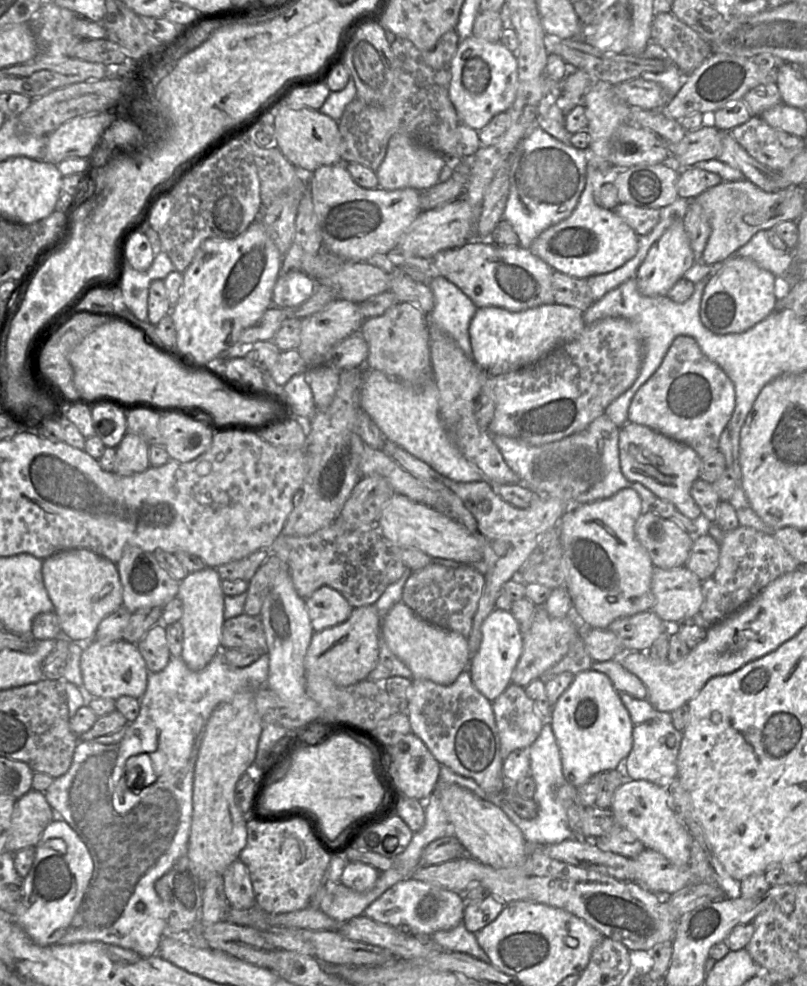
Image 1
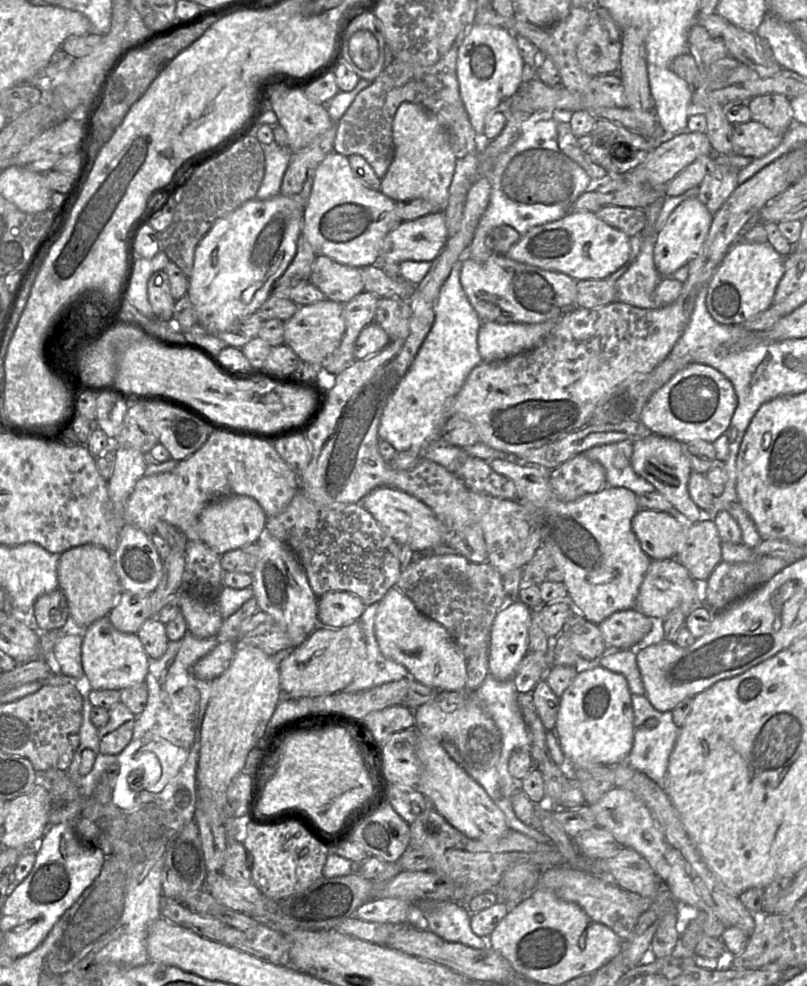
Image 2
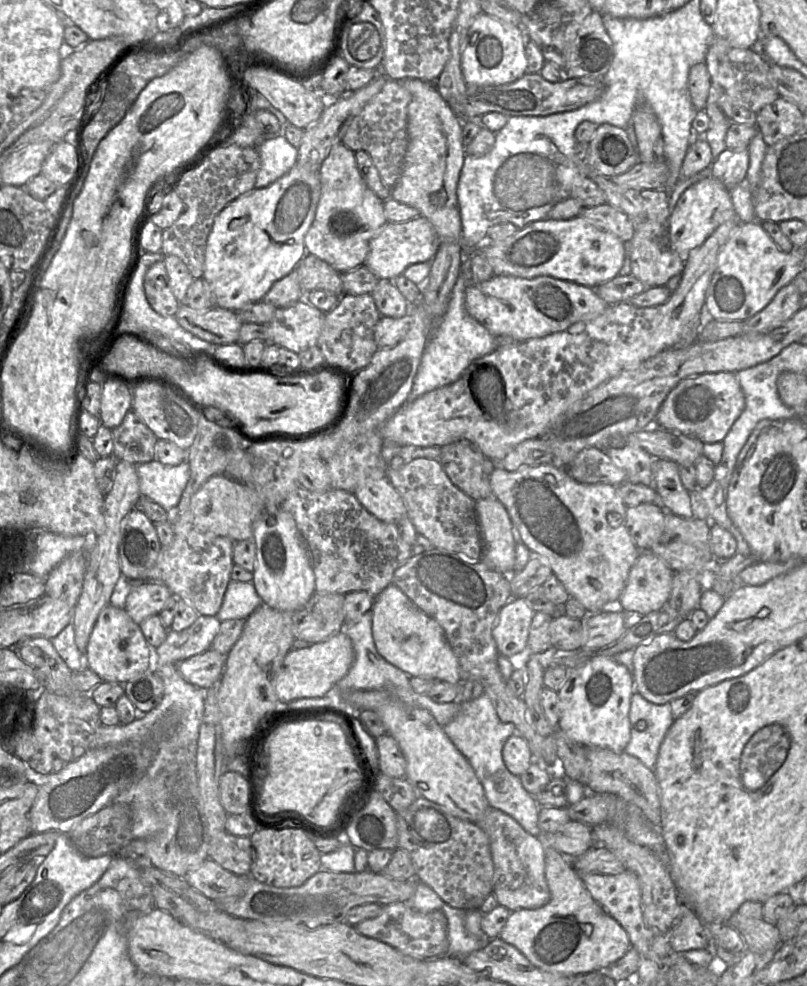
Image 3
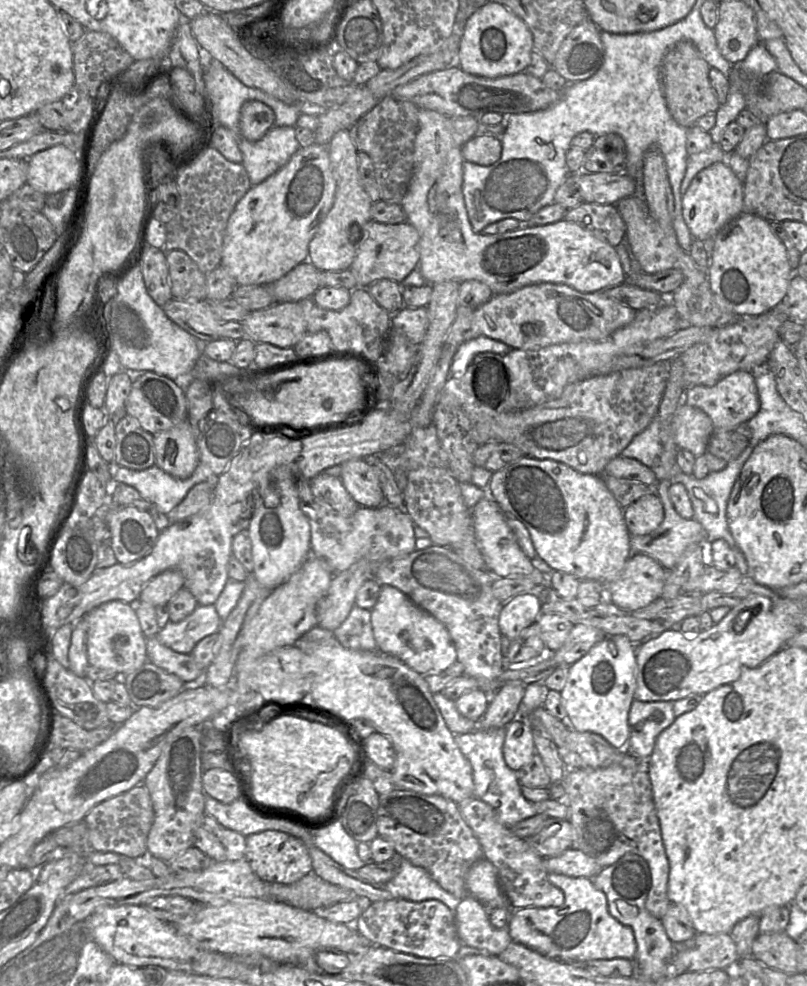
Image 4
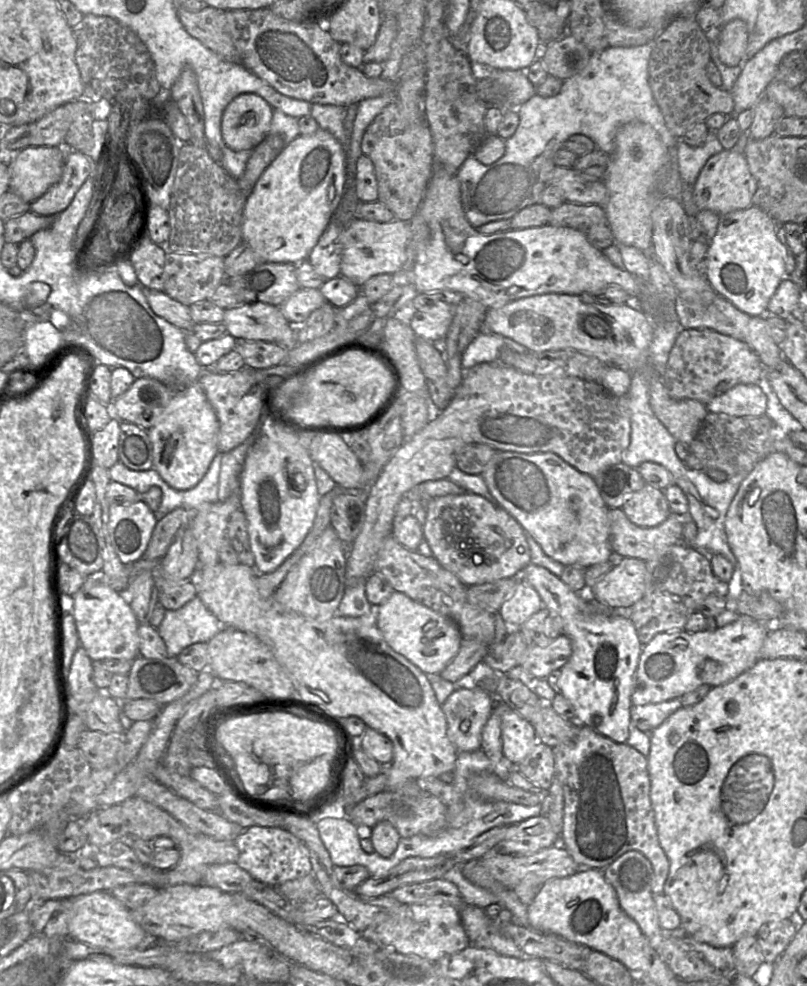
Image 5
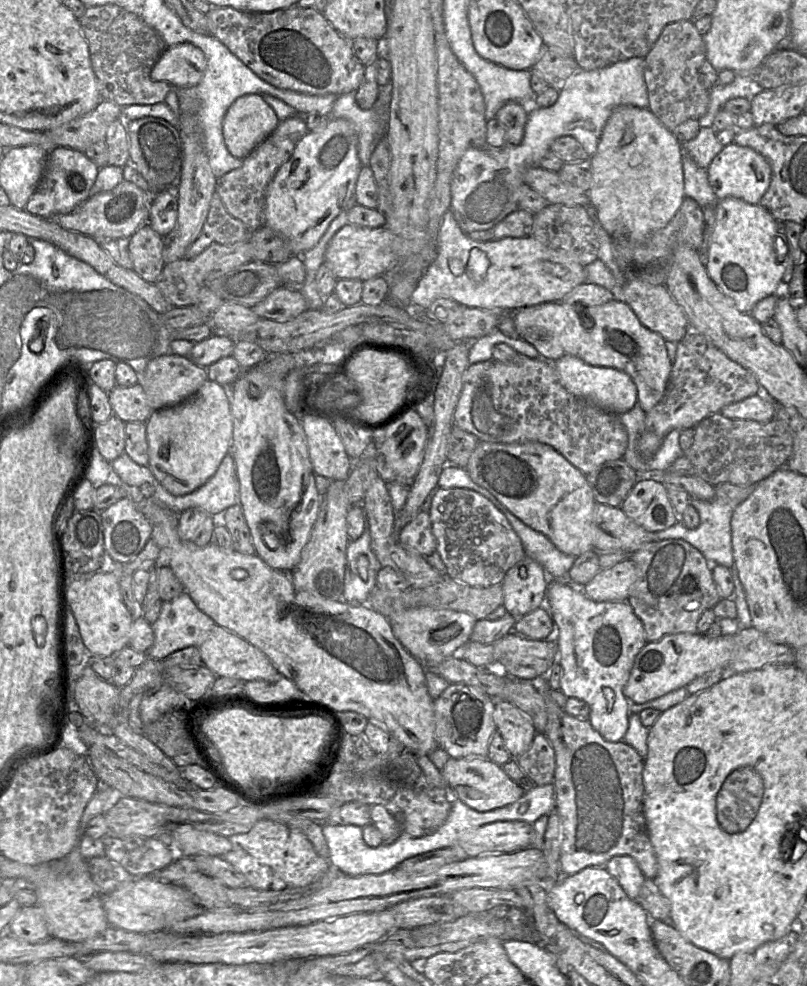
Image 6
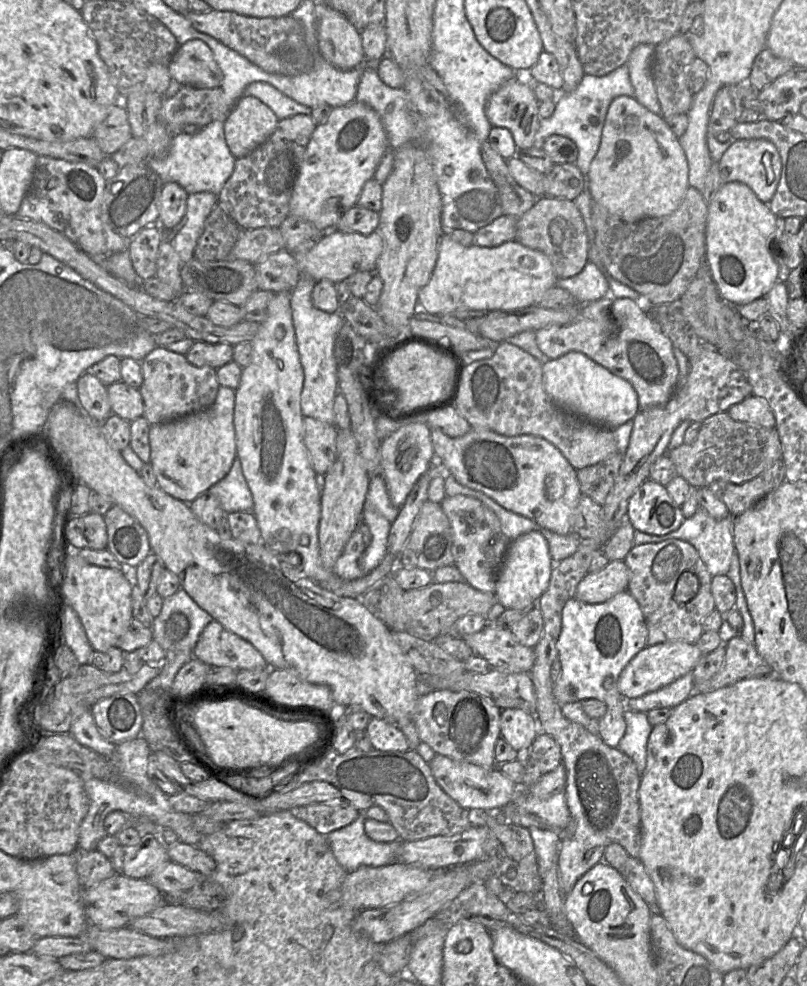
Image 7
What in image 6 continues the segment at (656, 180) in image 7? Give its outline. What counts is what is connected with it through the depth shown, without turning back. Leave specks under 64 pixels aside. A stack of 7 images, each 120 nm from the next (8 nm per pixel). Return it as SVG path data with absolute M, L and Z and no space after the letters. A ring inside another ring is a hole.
M619 105L613 109L602 130L597 150L590 157L592 185L588 195L602 227L614 241L638 244L654 231L666 226L675 216L685 198L682 158L682 143L649 108Z

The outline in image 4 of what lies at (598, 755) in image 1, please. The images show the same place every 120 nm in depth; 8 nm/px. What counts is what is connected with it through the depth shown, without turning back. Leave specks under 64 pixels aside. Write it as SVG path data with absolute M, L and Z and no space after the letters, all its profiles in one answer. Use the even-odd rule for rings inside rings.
M624 635L607 636L567 668L567 680L560 691L569 726L578 732L598 734L615 748L625 745L629 738L628 713L637 681L634 644Z

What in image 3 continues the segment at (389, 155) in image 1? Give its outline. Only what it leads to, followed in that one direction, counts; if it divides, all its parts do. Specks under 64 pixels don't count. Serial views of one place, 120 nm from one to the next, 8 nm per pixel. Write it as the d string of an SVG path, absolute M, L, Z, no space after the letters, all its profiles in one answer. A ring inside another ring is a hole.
M416 78L398 81L412 94L412 100L408 105L409 143L401 175L391 189L390 197L416 208L420 216L431 222L442 242L461 242L462 225L456 191L466 156L462 121L438 93L435 82Z

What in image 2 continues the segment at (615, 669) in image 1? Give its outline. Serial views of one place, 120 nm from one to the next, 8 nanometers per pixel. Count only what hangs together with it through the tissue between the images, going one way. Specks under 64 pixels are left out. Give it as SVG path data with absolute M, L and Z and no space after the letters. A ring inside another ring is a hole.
M621 650L607 657L601 657L596 663L611 672L623 675L627 680L631 694L644 695L645 688L636 663L637 652Z

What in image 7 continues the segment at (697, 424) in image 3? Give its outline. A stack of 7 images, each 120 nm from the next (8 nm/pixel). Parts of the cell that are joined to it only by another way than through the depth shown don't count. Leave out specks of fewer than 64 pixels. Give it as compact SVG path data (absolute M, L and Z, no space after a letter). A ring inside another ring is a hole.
M754 395L731 406L727 413L733 420L753 426L774 428L776 423L774 414L765 400Z

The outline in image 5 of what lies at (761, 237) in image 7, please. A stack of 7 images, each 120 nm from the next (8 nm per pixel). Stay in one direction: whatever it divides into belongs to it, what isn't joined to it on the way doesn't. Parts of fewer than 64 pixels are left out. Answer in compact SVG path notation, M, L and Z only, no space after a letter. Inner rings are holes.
M751 205L719 216L703 273L718 295L750 316L765 316L768 303L786 275L787 249L776 234L775 220Z

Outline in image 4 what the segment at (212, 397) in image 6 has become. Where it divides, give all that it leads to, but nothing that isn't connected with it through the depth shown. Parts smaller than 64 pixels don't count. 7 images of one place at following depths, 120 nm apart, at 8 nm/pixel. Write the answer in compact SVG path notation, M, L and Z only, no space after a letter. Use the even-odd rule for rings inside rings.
M189 422L152 435L155 465L173 477L189 478L199 464L199 452Z

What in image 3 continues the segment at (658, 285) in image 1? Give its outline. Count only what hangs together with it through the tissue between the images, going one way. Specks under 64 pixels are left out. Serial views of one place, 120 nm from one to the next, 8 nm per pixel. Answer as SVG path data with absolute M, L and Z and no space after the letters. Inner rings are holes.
M707 177L690 186L678 200L670 216L672 248L686 262L690 251L701 244L722 223L736 217L730 190L718 179Z

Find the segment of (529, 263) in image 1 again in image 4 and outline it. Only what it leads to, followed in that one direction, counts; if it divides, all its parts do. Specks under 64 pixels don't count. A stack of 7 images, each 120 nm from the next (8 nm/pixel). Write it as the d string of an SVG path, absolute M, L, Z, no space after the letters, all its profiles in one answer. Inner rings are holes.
M539 283L528 285L508 294L494 294L477 308L458 307L450 326L440 358L432 370L418 404L431 412L444 384L450 376L453 357L461 344L478 336L499 340L511 349L536 350L553 344L583 340L602 340L615 330L633 321L636 310L604 292L580 292L565 284Z

